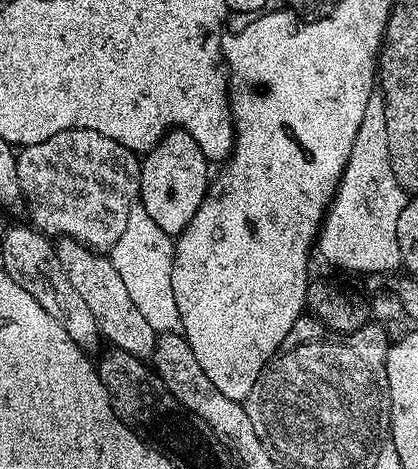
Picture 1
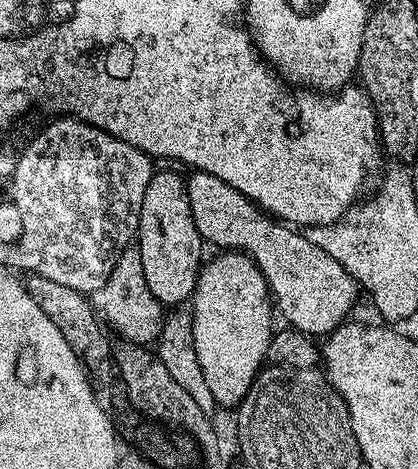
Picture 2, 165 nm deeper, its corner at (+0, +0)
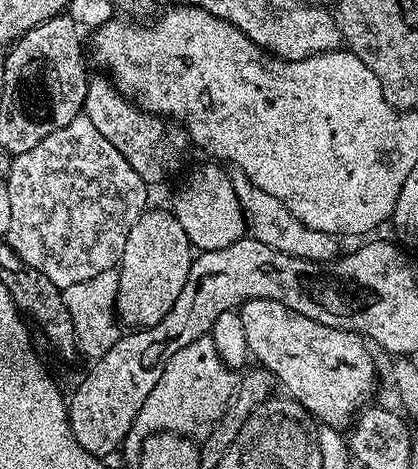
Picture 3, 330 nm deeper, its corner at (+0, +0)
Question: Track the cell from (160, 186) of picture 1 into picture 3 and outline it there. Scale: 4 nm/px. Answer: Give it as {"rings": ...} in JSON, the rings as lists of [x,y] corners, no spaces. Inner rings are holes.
{"rings":[[[160,208],[146,210],[134,223],[133,230],[126,241],[126,248],[122,251],[118,271],[118,298],[116,299],[116,315],[125,325],[133,329],[149,328],[166,314],[170,314],[170,306],[178,302],[178,294],[182,294],[182,286],[186,286],[186,278],[190,274],[190,266],[194,259],[194,249],[192,243],[186,238],[186,230],[182,230],[182,225],[178,223],[178,218],[171,210],[164,212]]]}

